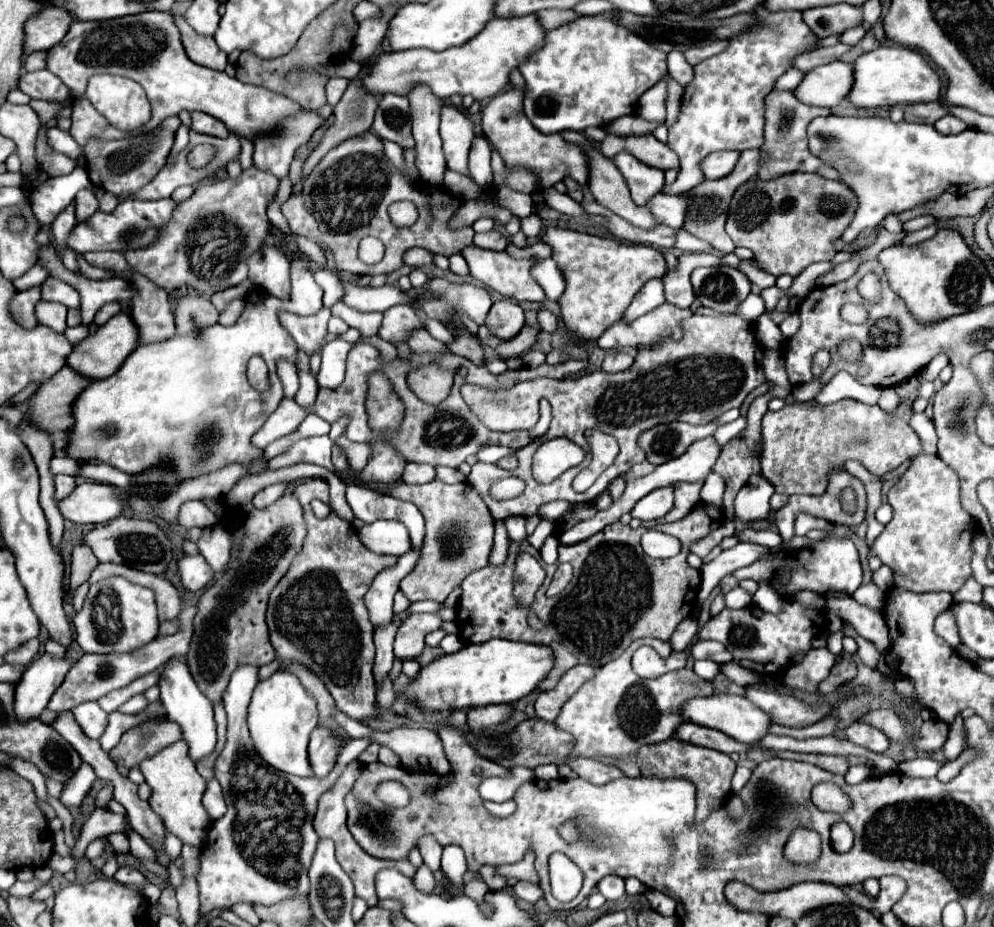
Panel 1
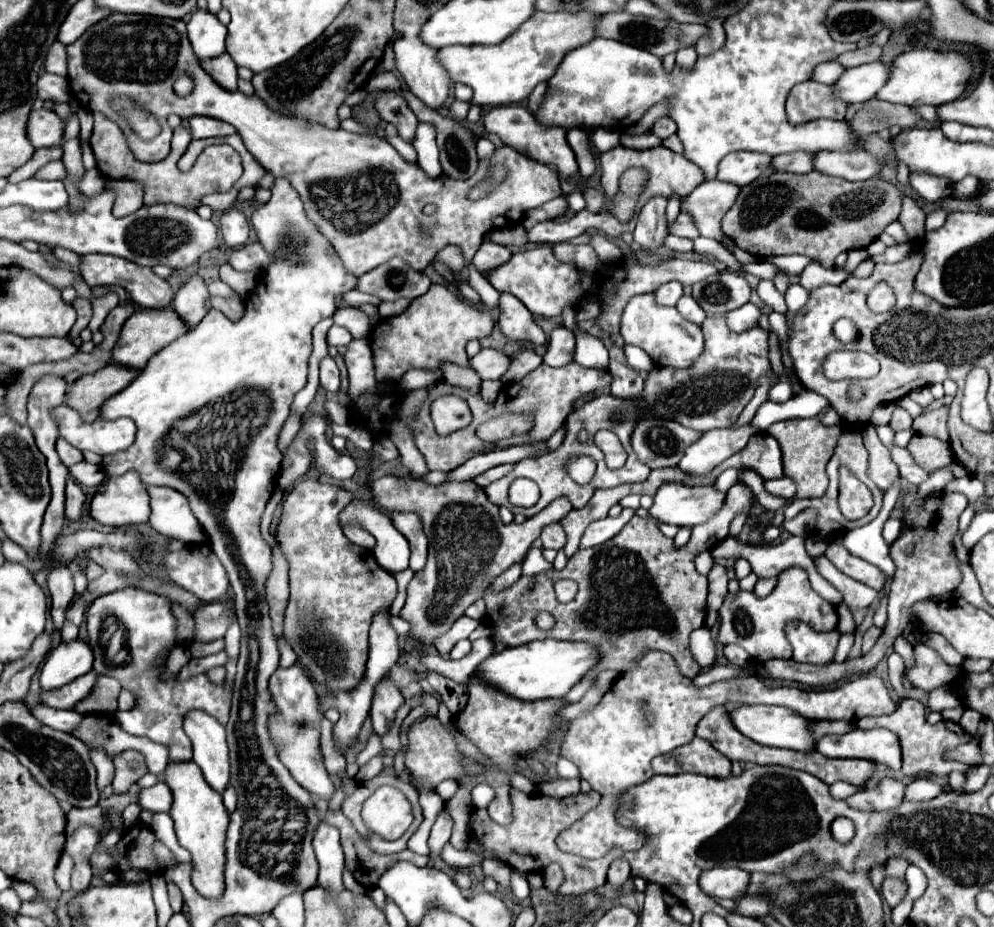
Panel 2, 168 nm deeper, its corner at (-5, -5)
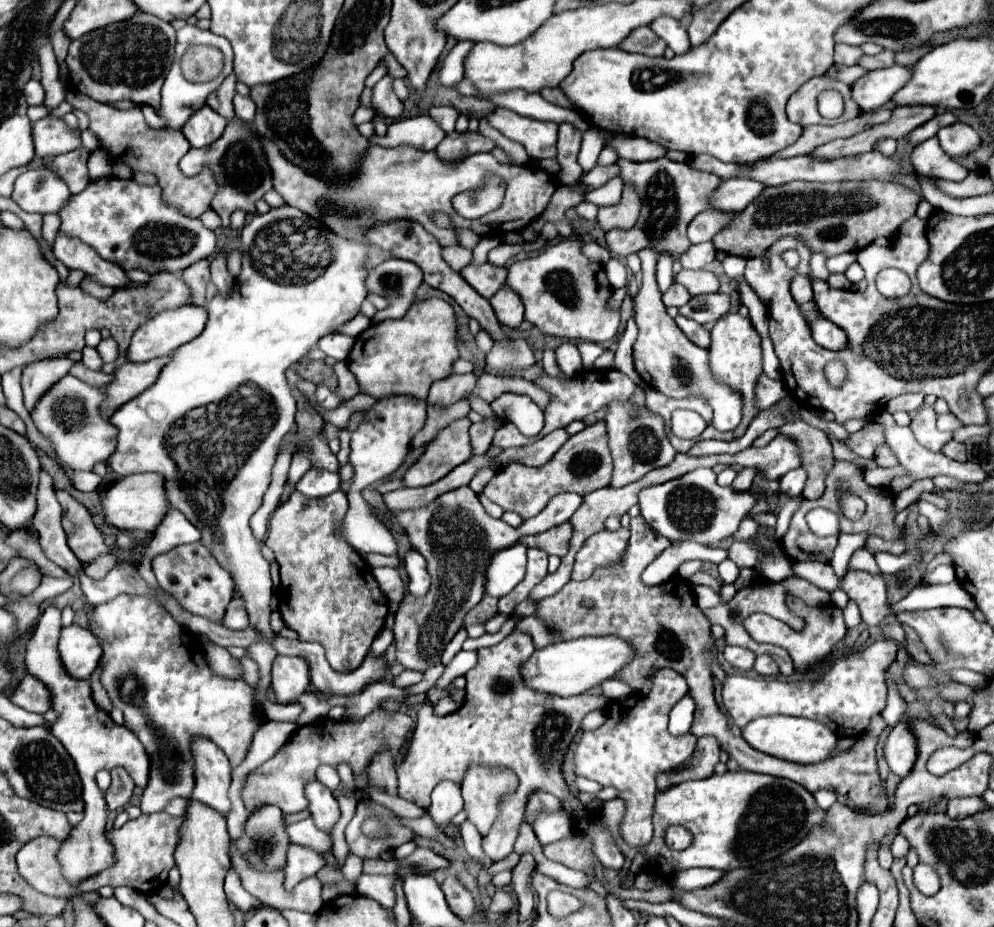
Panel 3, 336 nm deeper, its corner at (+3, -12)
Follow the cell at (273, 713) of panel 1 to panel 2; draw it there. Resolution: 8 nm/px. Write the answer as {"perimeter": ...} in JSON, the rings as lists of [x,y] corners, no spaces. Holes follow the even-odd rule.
{"perimeter":[[[293,664],[289,668],[277,668],[275,674],[271,676],[269,680],[269,690],[273,694],[273,700],[277,704],[277,716],[273,716],[269,720],[269,730],[271,730],[271,736],[277,744],[277,750],[279,750],[279,758],[281,762],[291,770],[293,778],[307,790],[311,792],[313,796],[317,798],[325,798],[325,800],[331,800],[333,792],[335,792],[335,782],[329,778],[321,758],[319,758],[319,722],[321,722],[321,716],[323,712],[319,710],[319,696],[313,688],[313,682],[311,678],[305,674],[305,668],[299,666],[299,664]]]}

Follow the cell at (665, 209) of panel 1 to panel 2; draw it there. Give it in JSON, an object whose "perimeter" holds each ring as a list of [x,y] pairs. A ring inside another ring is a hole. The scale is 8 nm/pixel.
{"perimeter":[[[717,178],[711,182],[703,182],[683,200],[681,210],[689,212],[695,218],[701,236],[723,242],[725,236],[719,222],[723,214],[735,204],[739,190],[741,186],[735,186],[731,182],[719,182]]]}

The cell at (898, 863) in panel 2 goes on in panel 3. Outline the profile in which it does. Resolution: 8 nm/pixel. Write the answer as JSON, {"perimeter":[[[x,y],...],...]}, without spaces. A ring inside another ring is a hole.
{"perimeter":[[[895,837],[895,841],[893,841],[893,845],[891,845],[891,853],[893,853],[893,857],[895,859],[901,859],[901,857],[905,857],[907,853],[909,853],[909,845],[907,845],[907,841],[905,841],[905,837]]]}

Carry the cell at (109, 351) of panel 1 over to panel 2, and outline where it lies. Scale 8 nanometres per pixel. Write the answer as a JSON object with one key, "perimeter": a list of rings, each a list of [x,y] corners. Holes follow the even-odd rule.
{"perimeter":[[[159,308],[159,310],[137,310],[123,326],[121,336],[119,336],[119,344],[113,350],[113,360],[121,362],[125,366],[131,368],[145,368],[149,358],[153,354],[157,354],[161,348],[165,348],[169,342],[173,342],[175,338],[183,336],[187,332],[187,324],[183,322],[183,318],[179,318],[179,314],[175,314],[175,310],[171,308]]]}

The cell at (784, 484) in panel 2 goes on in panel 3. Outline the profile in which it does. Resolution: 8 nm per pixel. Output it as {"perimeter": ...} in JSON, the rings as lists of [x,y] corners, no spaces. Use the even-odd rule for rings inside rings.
{"perimeter":[[[799,467],[779,479],[779,493],[787,495],[787,497],[799,497],[803,491],[803,485],[805,485],[805,473]]]}

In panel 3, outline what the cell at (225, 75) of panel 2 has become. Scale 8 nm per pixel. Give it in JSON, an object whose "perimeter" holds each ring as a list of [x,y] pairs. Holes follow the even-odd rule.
{"perimeter":[[[231,73],[217,91],[213,91],[209,97],[207,97],[207,105],[211,109],[215,109],[219,115],[223,115],[225,119],[233,119],[235,113],[233,113],[233,95],[235,95],[235,75]]]}

